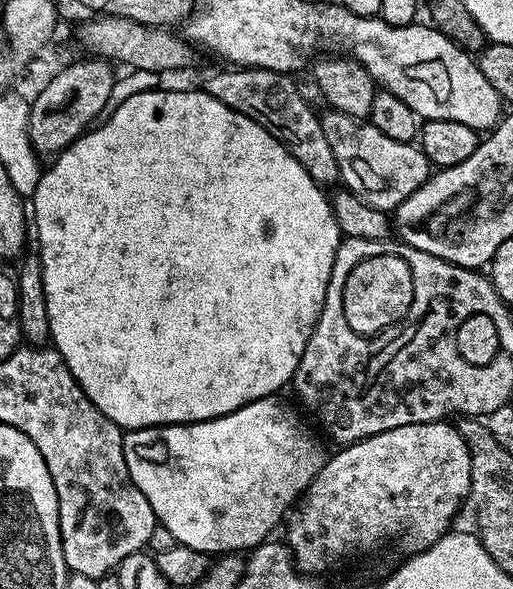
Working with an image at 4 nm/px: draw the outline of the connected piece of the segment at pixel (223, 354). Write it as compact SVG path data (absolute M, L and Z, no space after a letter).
M149 89L149 90L146 90L146 91L143 91L143 92L142 92L142 93L134 93L134 94L133 94L133 95L131 95L131 96L130 96L130 97L126 97L126 101L122 101L122 105L118 105L118 109L114 109L114 110L113 110L113 111L111 111L111 112L110 112L110 114L109 114L109 115L108 115L108 116L107 116L107 118L105 118L105 119L104 119L104 120L103 120L103 122L101 122L101 123L100 123L100 124L99 124L99 125L96 125L96 126L93 126L93 127L92 127L92 128L91 128L91 129L89 129L89 130L87 130L87 131L85 131L85 132L84 132L84 134L83 134L83 135L81 135L81 136L80 136L80 138L78 138L78 139L75 139L75 140L74 140L74 141L73 141L73 142L72 142L72 144L71 144L71 145L69 145L69 146L68 146L68 147L65 147L65 148L64 148L64 150L63 150L63 151L61 151L61 152L59 152L59 154L57 154L57 155L56 155L56 156L55 156L55 158L53 158L53 159L52 159L52 160L51 160L51 163L52 163L52 162L53 162L53 163L52 163L52 168L50 168L50 169L49 169L49 171L48 171L48 172L46 172L46 170L45 170L45 171L44 171L44 172L43 172L43 174L41 174L41 175L40 175L40 176L39 176L39 183L38 183L38 184L37 184L37 186L36 186L36 188L35 188L35 191L34 191L34 192L33 192L33 194L32 194L32 196L31 196L31 198L30 198L30 207L31 207L31 210L32 210L32 207L33 207L33 209L34 209L34 210L36 210L36 235L37 235L37 237L38 237L38 238L40 238L40 252L38 252L38 258L39 258L39 260L40 260L40 270L41 270L41 271L43 271L43 273L44 273L44 292L45 292L45 293L46 293L46 309L47 309L47 310L48 310L48 330L49 330L49 332L50 332L50 339L51 339L51 342L52 342L52 343L53 343L53 344L54 344L54 346L55 346L55 348L56 348L56 350L57 350L57 351L59 351L59 353L60 353L60 355L61 355L61 357L63 357L63 358L64 358L64 364L65 364L65 365L67 365L67 367L68 367L68 368L69 368L69 369L70 369L70 373L71 373L71 374L72 374L72 376L74 376L74 377L75 377L75 378L76 378L76 381L77 381L77 383L79 383L79 385L80 385L80 388L81 388L81 389L83 389L83 391L85 391L85 393L87 393L87 394L88 394L88 400L90 400L90 402L91 402L91 403L93 403L93 404L94 404L94 406L96 406L96 408L98 408L98 409L99 409L99 411L101 411L101 413L103 413L103 414L104 414L104 415L105 415L105 417L107 417L107 418L108 418L108 419L109 419L109 421L111 421L111 423L115 423L115 424L116 424L116 426L117 426L117 427L119 427L119 428L121 428L121 429L127 429L127 430L130 430L130 431L136 431L136 430L137 430L137 429L138 429L138 428L139 428L139 427L163 427L163 426L165 426L165 425L171 425L171 424L173 424L173 423L202 423L202 422L204 422L204 420L205 420L205 419L216 419L216 418L218 418L218 416L220 416L220 415L229 415L229 413L231 413L231 411L237 411L237 409L239 409L239 407L245 407L245 405L247 405L247 404L248 404L248 403L252 403L252 402L254 402L254 400L256 400L256 399L263 399L263 398L264 398L264 396L266 396L266 395L276 395L276 394L277 394L277 392L279 392L279 390L278 390L278 389L279 389L279 387L280 387L280 386L282 386L282 385L283 385L283 383L284 383L284 382L286 382L286 381L287 381L287 379L288 379L288 382L289 382L289 380L291 380L291 379L292 379L292 378L293 378L293 376L295 376L295 373L296 373L296 367L297 367L297 366L298 366L298 365L299 365L299 363L300 363L300 358L301 358L301 357L302 357L302 353L303 353L303 352L304 352L304 346L305 346L305 345L306 345L306 344L308 344L308 337L309 337L309 335L311 335L311 333L312 333L312 329L313 329L313 327L315 327L315 326L316 326L316 321L317 321L317 319L319 319L319 318L320 318L320 309L321 309L321 307L323 307L323 305L324 305L324 294L325 294L325 293L326 293L326 289L327 289L327 288L328 288L328 282L329 282L329 281L330 281L330 277L331 277L331 276L332 276L332 266L333 266L333 265L334 265L334 261L335 261L335 260L336 260L336 250L338 250L338 249L339 249L339 248L340 248L340 245L341 245L341 242L342 242L342 232L341 232L341 230L340 230L340 227L339 227L339 226L338 226L338 224L337 224L337 223L336 223L336 214L334 214L334 212L333 212L333 211L332 211L332 205L331 205L331 202L330 202L330 199L329 199L329 196L328 196L328 195L327 195L327 194L326 194L326 195L325 195L325 196L324 196L324 195L323 195L323 193L322 193L322 192L320 192L320 191L323 191L323 190L322 190L322 187L321 187L321 184L318 184L318 183L316 183L316 182L314 182L314 181L313 181L313 180L312 180L312 178L311 178L311 177L310 177L310 173L306 173L306 169L305 169L305 168L304 168L304 166L303 166L303 165L301 165L301 164L300 164L300 162L299 162L299 161L297 161L297 160L296 160L296 159L295 159L295 158L294 158L294 157L293 157L293 156L292 156L292 155L291 155L291 154L290 154L290 153L289 153L289 152L288 152L288 149L287 149L287 147L285 147L285 146L284 146L284 144L283 144L283 143L280 143L280 142L278 142L278 141L277 141L277 140L276 140L276 138L275 138L275 137L273 137L273 136L272 136L272 135L271 135L271 134L270 134L270 133L266 133L266 129L262 129L262 125L258 125L258 124L257 124L257 123L256 123L256 122L255 122L255 121L253 121L253 120L252 120L252 119L251 119L251 118L250 118L250 117L246 117L246 116L245 116L245 115L243 115L243 114L242 114L242 113L238 113L238 112L237 112L237 111L235 111L235 110L234 110L234 109L230 109L230 108L229 108L229 107L227 107L227 106L226 106L226 105L222 105L222 101L218 101L218 100L217 100L217 99L215 99L215 98L214 98L214 97L210 97L210 96L209 96L209 95L208 95L208 92L207 92L207 90L204 90L204 89L200 89L200 91L160 91L160 90L161 90L161 89Z

